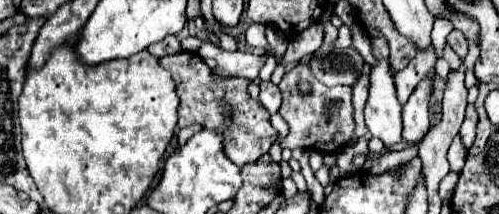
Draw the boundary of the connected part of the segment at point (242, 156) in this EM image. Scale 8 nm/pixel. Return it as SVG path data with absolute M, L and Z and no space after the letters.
M187 50L175 56L163 56L159 64L171 72L177 86L177 94L181 98L179 128L199 124L207 130L219 130L223 136L223 150L227 158L235 162L239 168L243 164L255 162L259 156L269 152L271 144L279 138L277 130L271 126L269 112L249 96L247 88L251 80L217 76L199 54Z

